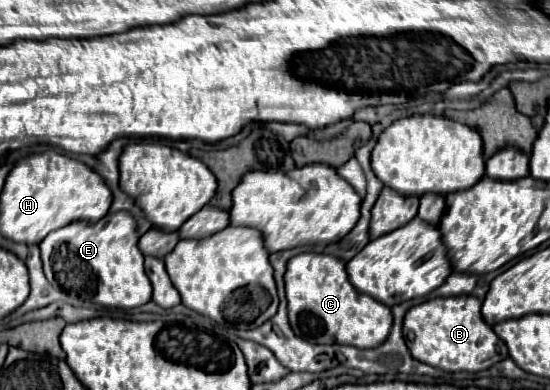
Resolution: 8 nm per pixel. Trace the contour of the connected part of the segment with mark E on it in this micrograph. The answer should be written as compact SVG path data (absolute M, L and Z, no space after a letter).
M115 212L105 214L99 222L83 222L75 220L55 232L51 232L41 244L41 260L45 278L49 284L71 298L75 298L75 306L89 306L89 304L101 304L101 306L117 306L117 308L135 308L151 300L151 282L145 274L143 266L143 254L137 248L137 230L135 220L129 212Z

